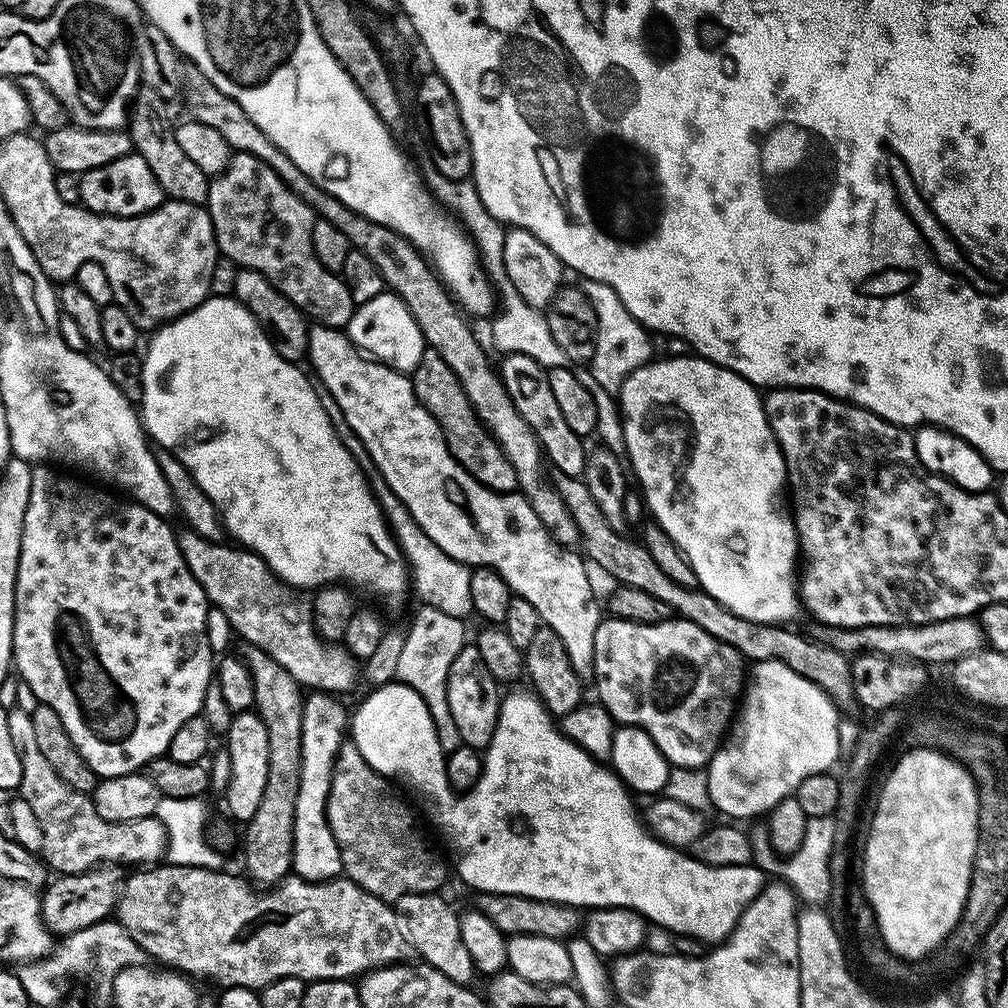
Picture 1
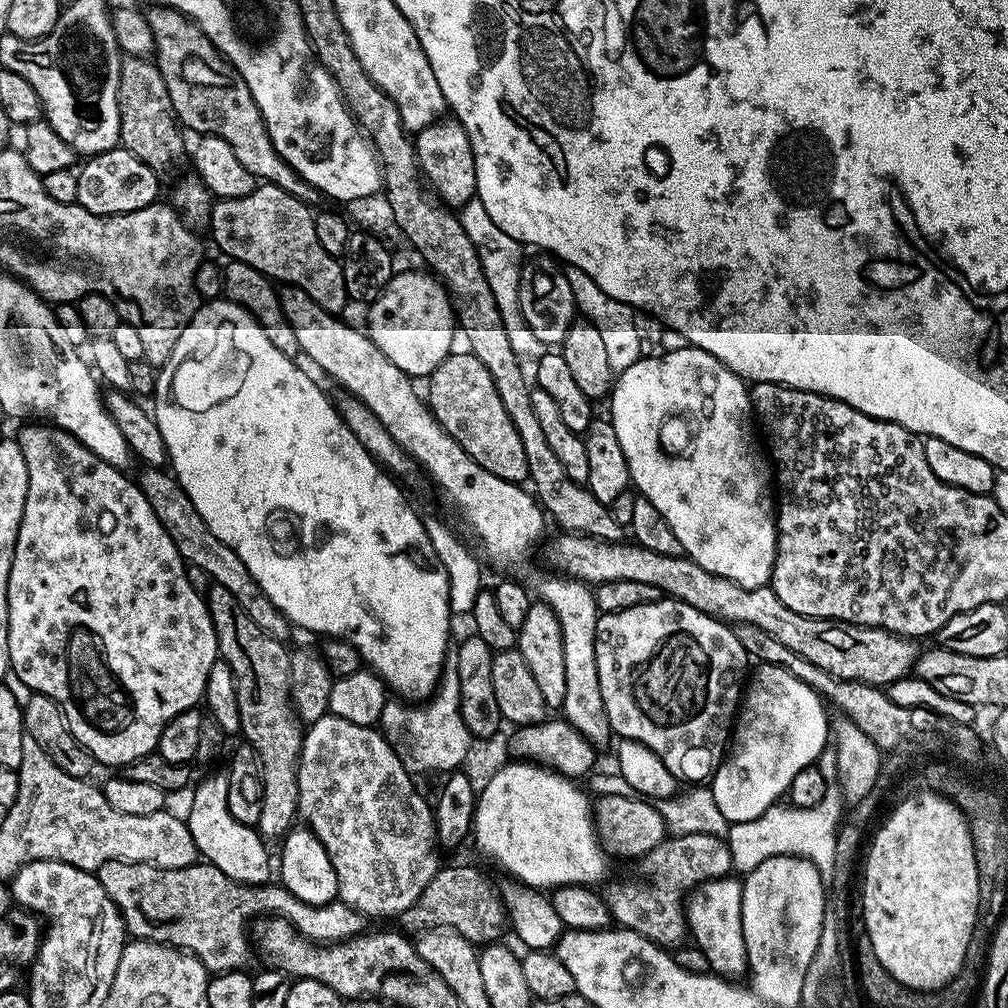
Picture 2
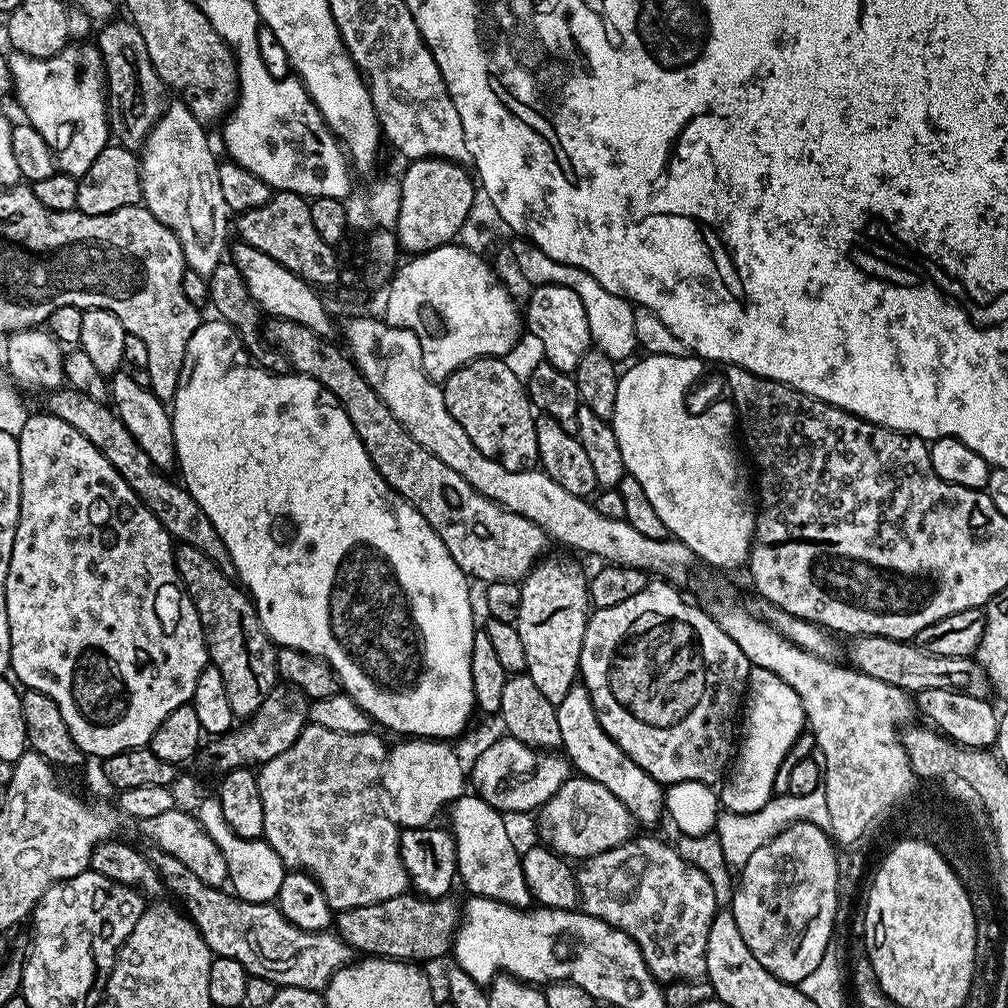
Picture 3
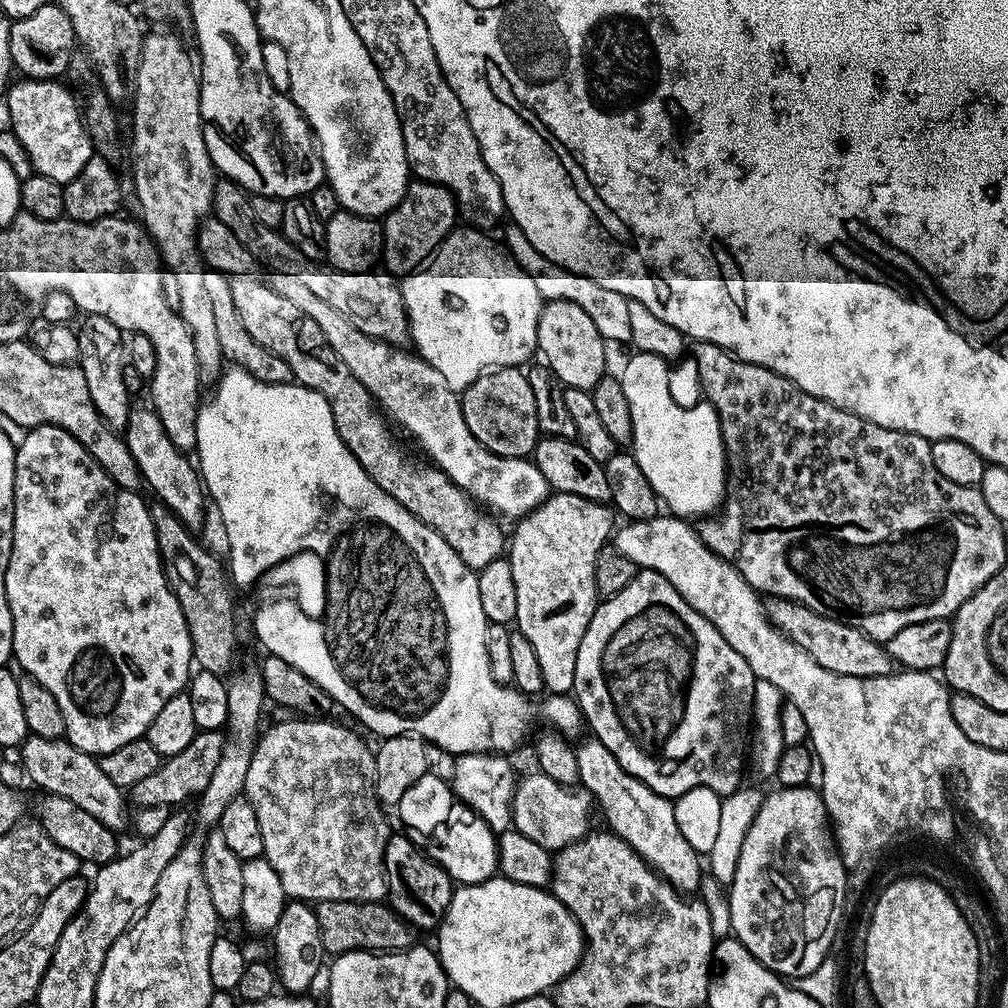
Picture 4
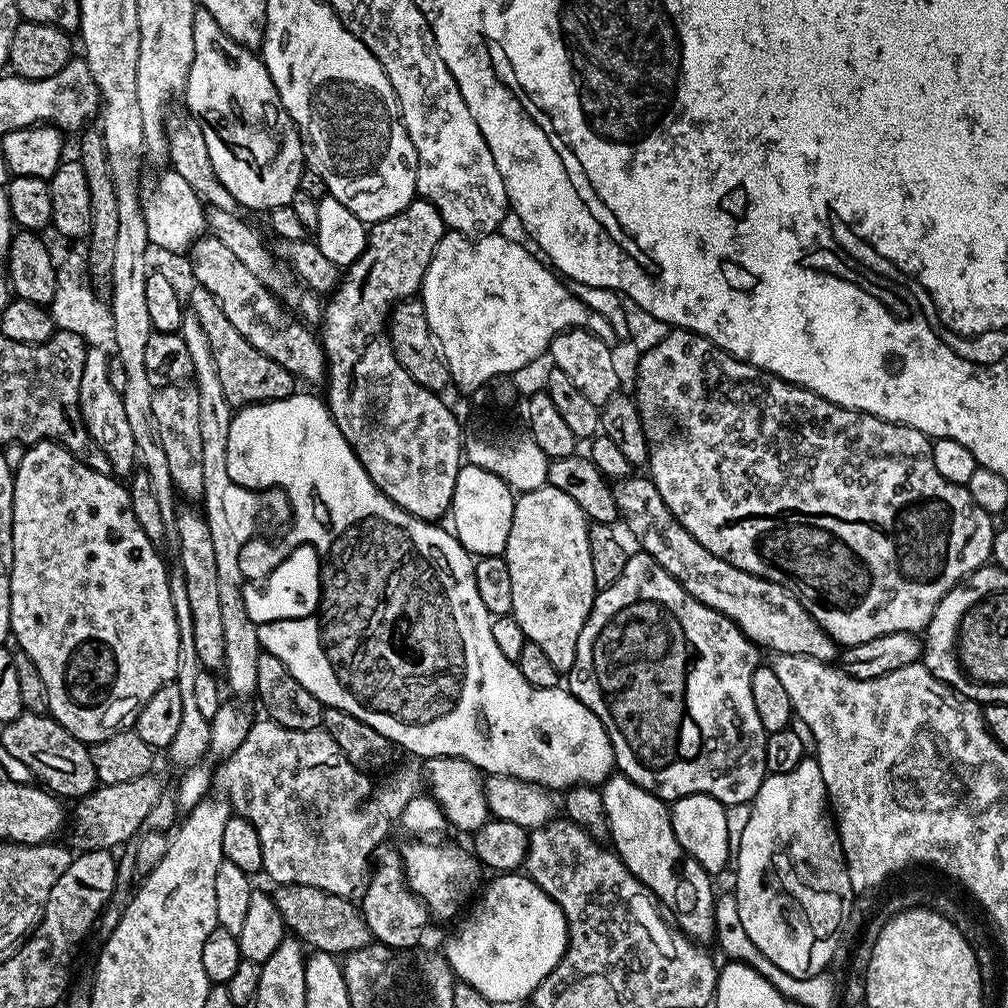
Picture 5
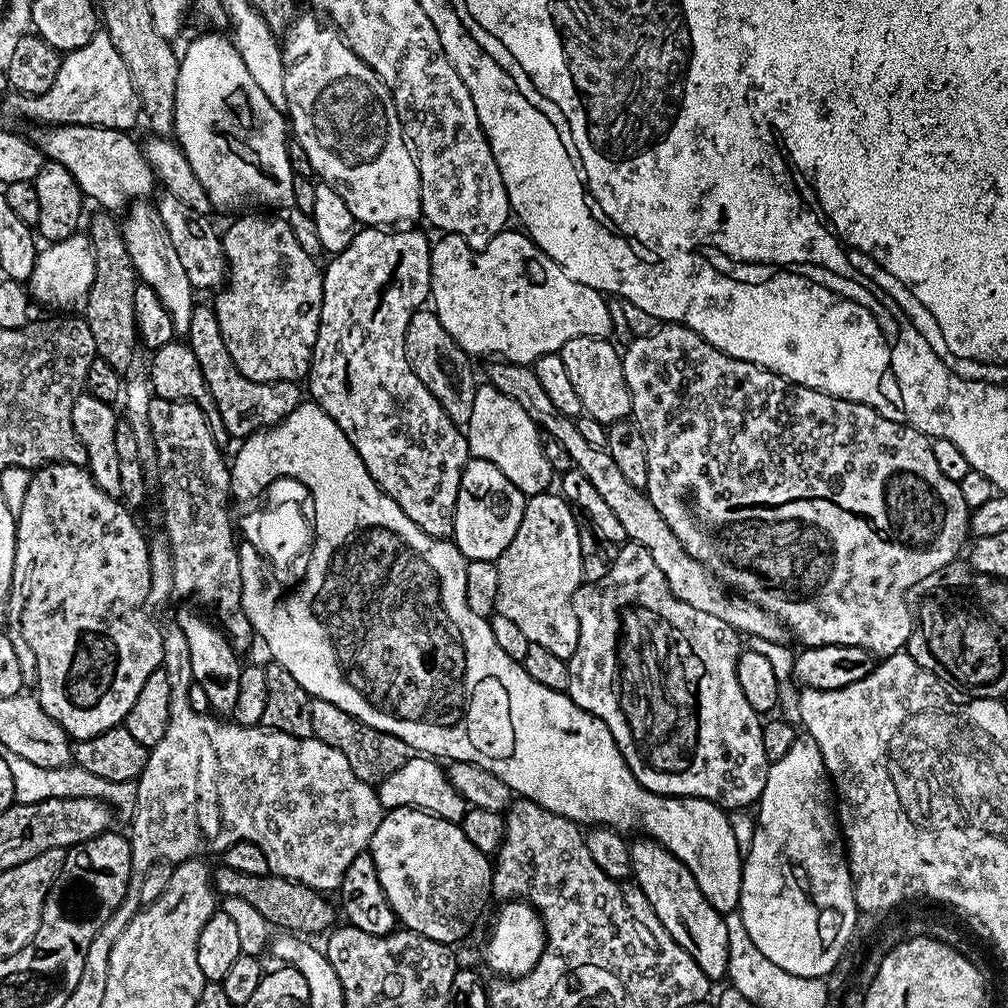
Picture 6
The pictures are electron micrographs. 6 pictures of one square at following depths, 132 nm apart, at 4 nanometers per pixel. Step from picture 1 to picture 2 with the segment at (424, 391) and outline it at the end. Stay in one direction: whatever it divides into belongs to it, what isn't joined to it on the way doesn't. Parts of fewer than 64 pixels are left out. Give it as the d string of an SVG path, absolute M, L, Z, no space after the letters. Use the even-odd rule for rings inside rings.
M467 350L449 353L433 370L426 384L429 411L466 454L470 454L470 458L503 481L522 484L528 480L526 450L522 449L518 430L514 429L510 416L506 414L490 372L475 355Z

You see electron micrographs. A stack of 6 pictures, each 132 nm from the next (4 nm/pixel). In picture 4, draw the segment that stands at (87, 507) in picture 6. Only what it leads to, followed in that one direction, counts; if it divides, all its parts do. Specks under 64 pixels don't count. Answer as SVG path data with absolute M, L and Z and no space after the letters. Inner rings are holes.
M39 424L28 429L26 442L16 448L16 469L14 470L14 530L10 562L6 566L6 598L12 615L12 654L15 663L24 667L27 675L34 677L50 694L58 706L62 706L62 718L66 718L66 739L78 750L97 758L126 742L141 739L147 733L154 714L174 698L174 694L185 691L194 671L190 630L186 630L186 618L182 618L182 606L170 590L164 577L162 562L158 554L158 542L154 534L154 522L148 513L149 505L144 504L143 495L118 486L98 466L94 458L66 430L49 424Z

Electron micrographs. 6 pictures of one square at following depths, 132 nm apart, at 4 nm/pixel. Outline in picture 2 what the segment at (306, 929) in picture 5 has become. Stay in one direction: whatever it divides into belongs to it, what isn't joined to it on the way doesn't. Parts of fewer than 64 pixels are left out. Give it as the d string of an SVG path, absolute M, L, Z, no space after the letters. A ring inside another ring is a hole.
M460 864L457 868L441 867L434 878L430 878L430 886L422 890L418 902L400 913L398 923L401 929L412 934L419 934L425 928L454 928L462 938L477 946L499 941L504 928L506 932L509 927L501 889L495 888L478 869L468 864Z

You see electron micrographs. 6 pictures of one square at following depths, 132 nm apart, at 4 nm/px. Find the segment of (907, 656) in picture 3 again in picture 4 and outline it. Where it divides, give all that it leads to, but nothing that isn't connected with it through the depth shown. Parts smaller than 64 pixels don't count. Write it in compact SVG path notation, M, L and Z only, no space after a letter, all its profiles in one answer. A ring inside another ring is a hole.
M769 596L763 601L764 612L768 620L783 636L790 638L818 666L826 666L834 674L853 676L854 678L870 678L871 676L891 676L894 665L887 647L881 641L871 640L867 634L857 628L846 626L834 618L826 618L810 606L799 604L793 600L783 600L780 596Z

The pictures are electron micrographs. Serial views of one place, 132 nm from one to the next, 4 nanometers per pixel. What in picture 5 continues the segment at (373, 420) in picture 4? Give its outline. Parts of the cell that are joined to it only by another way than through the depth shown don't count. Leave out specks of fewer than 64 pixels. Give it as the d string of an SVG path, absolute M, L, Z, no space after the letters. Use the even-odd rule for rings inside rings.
M205 234L199 240L192 241L190 257L192 256L192 276L197 285L210 294L222 306L222 314L234 325L234 330L254 346L254 350L262 350L266 358L274 358L286 370L290 370L293 376L304 380L308 384L325 383L328 375L328 359L324 357L324 345L318 339L307 323L291 324L284 313L281 301L267 288L250 274L248 267L243 264L228 249L218 242L218 238L211 234ZM312 331L312 332L311 332ZM304 379L304 380L303 380Z

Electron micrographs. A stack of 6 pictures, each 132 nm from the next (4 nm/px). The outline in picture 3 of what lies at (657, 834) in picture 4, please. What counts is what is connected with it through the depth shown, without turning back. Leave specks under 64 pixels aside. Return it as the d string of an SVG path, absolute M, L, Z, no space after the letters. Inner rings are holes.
M577 682L570 686L566 698L562 698L562 702L556 705L556 712L561 734L560 748L571 767L579 775L594 782L602 782L602 786L606 786L606 790L610 790L610 794L614 794L614 798L618 798L618 802L622 802L626 810L630 810L637 825L656 824L660 816L662 820L666 812L665 789L657 780L650 778L650 774L646 774L646 770L642 770L638 762L631 760L618 746L618 742L614 742L614 738L606 734L606 730L602 730L602 722L598 722L594 702L590 700L584 683Z

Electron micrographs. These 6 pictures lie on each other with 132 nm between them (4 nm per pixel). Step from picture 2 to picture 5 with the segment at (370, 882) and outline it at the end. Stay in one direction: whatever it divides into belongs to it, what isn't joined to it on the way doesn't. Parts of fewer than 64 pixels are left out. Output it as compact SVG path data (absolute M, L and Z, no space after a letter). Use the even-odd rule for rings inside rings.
M271 718L263 719L257 719L253 723L252 729L246 735L246 740L222 764L222 769L228 775L228 793L226 793L226 796L234 809L235 815L246 817L254 826L254 830L258 830L258 842L262 842L263 875L268 875L273 880L273 885L276 886L281 884L318 886L318 890L326 890L330 894L338 894L349 898L355 897L365 887L366 877L370 872L370 861L373 859L376 847L385 843L387 836L384 835L387 834L388 826L390 826L390 820L384 817L382 810L379 809L379 804L374 795L373 781L368 781L371 780L369 773L360 772L352 766L328 732L320 728L294 730L293 728L284 728Z

